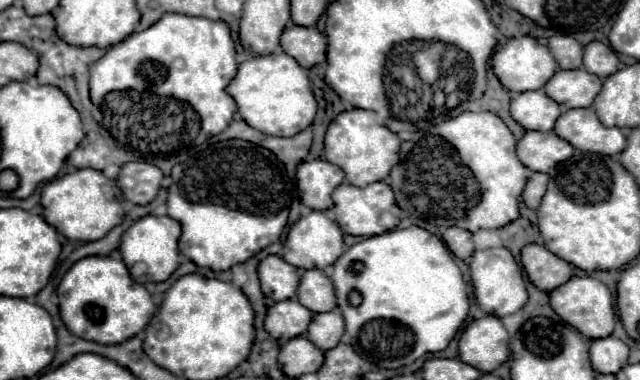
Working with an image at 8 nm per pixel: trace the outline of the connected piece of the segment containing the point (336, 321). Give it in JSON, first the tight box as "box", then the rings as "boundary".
{"box":[306,308,344,350],"boundary":[[[334,308],[332,312],[312,316],[312,324],[308,326],[306,338],[320,350],[330,350],[340,342],[342,334],[344,334],[342,312],[340,308]]]}

